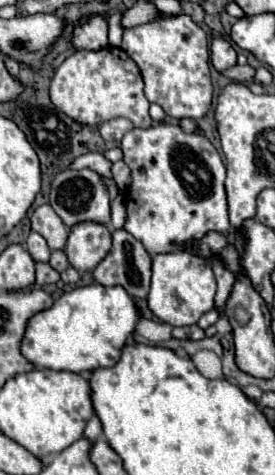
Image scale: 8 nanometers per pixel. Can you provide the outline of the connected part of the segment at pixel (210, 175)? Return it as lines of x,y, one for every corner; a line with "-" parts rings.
160,121
148,129
132,129
120,147
124,163
132,171
124,229
142,241
146,251
182,251
190,237
202,237
206,231
230,235
224,191
226,167
204,133
186,133
178,123

